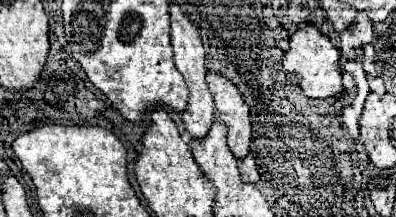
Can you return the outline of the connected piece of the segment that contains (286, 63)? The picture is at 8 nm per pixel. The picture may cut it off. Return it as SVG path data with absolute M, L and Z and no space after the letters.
M307 24L301 26L291 38L289 38L289 50L283 56L283 68L297 76L299 86L303 88L305 96L309 98L329 98L339 96L343 92L341 82L341 70L339 70L339 50L331 44L327 36L323 36L317 26Z

